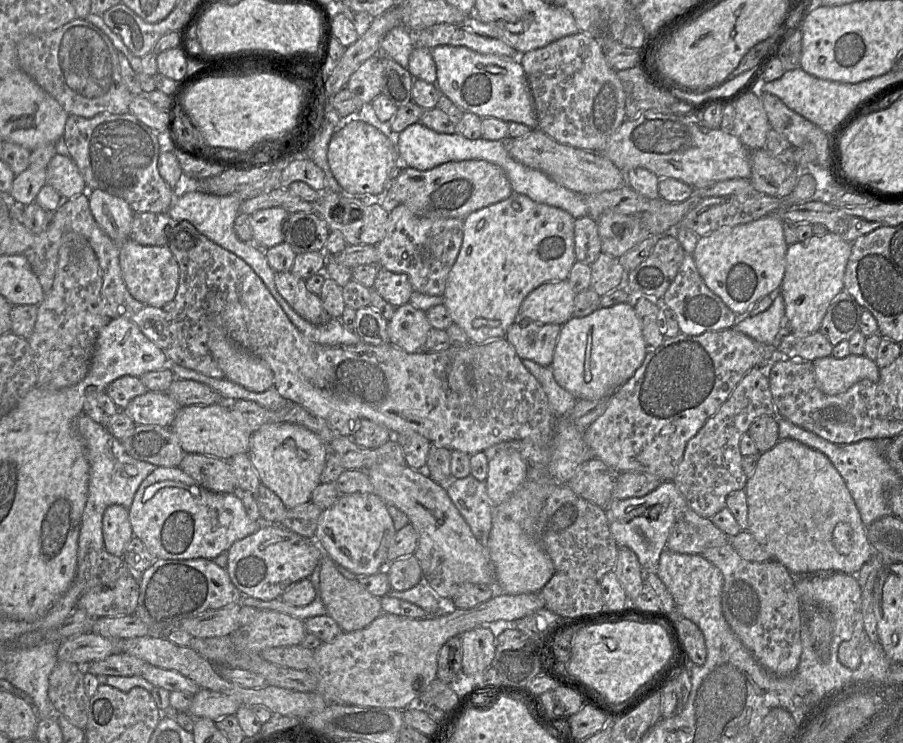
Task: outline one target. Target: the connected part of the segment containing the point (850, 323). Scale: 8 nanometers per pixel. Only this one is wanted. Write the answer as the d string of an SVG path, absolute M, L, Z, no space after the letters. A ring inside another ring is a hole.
M845 290L839 292L821 321L819 332L835 346L848 340L859 331L860 317L864 308Z

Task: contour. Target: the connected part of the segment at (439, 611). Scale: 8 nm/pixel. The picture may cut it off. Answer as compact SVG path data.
M422 578L420 582L405 591L390 590L387 596L405 600L424 609L428 615L443 615L455 609L453 603L437 597L428 583Z

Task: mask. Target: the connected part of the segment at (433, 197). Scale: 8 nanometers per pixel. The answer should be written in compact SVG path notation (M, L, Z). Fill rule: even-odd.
M485 160L450 161L430 170L401 169L399 174L389 183L386 199L381 206L389 213L397 205L403 204L417 216L464 219L471 212L502 201L512 193L508 178L498 165Z

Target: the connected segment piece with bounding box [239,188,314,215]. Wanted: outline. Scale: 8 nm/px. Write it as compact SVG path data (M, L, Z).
M277 188L268 193L242 201L239 213L251 215L258 210L274 207L283 208L288 213L314 213L314 202L306 201L284 188Z

